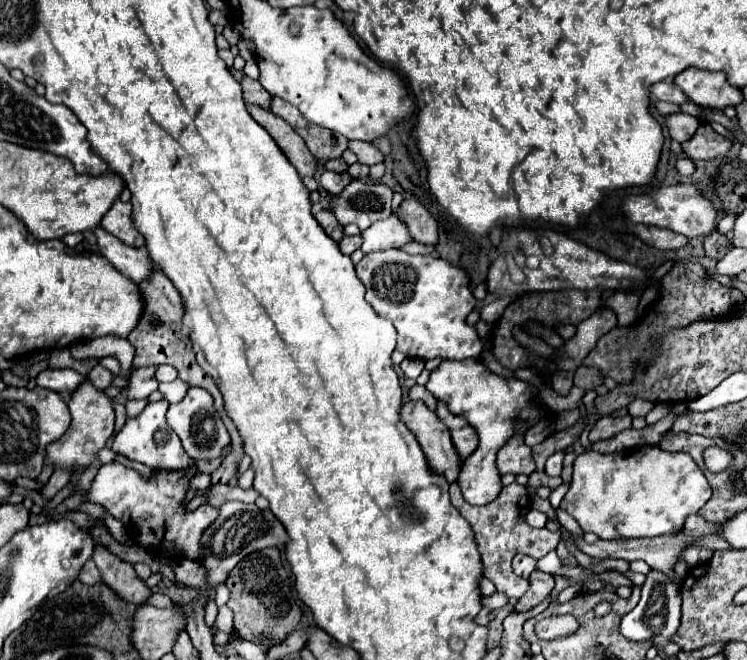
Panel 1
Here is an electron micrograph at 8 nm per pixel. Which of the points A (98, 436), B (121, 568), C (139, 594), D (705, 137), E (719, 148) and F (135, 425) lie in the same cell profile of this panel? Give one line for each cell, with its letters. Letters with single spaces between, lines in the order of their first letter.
A
B C
D E
F

